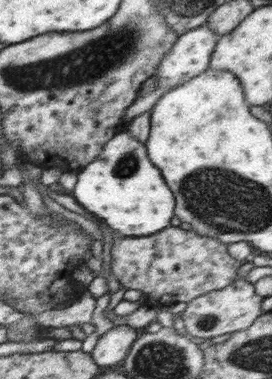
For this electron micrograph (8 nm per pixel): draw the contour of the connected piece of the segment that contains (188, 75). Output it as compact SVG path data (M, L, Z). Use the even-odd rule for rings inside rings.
M203 25L191 30L180 36L180 40L175 43L175 47L169 51L169 55L165 57L162 62L162 68L159 69L159 74L155 74L157 86L155 91L138 96L135 102L125 110L125 116L123 116L123 127L129 125L136 116L143 114L145 111L151 111L157 104L157 101L167 92L179 88L181 84L197 78L207 72L210 67L213 52L215 51L218 41L222 38L222 35L211 30L210 26Z

